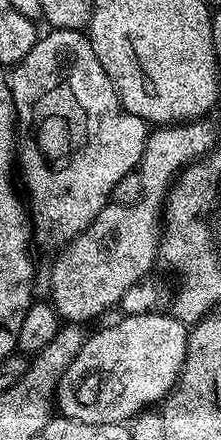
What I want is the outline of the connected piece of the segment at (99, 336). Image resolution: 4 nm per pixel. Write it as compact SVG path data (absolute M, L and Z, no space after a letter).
M155 312L152 314L128 314L119 317L115 326L91 333L84 348L72 360L68 372L60 380L56 391L56 410L61 417L71 418L84 424L125 423L134 415L161 403L178 383L178 377L186 355L188 337L187 323L174 317L173 313Z

